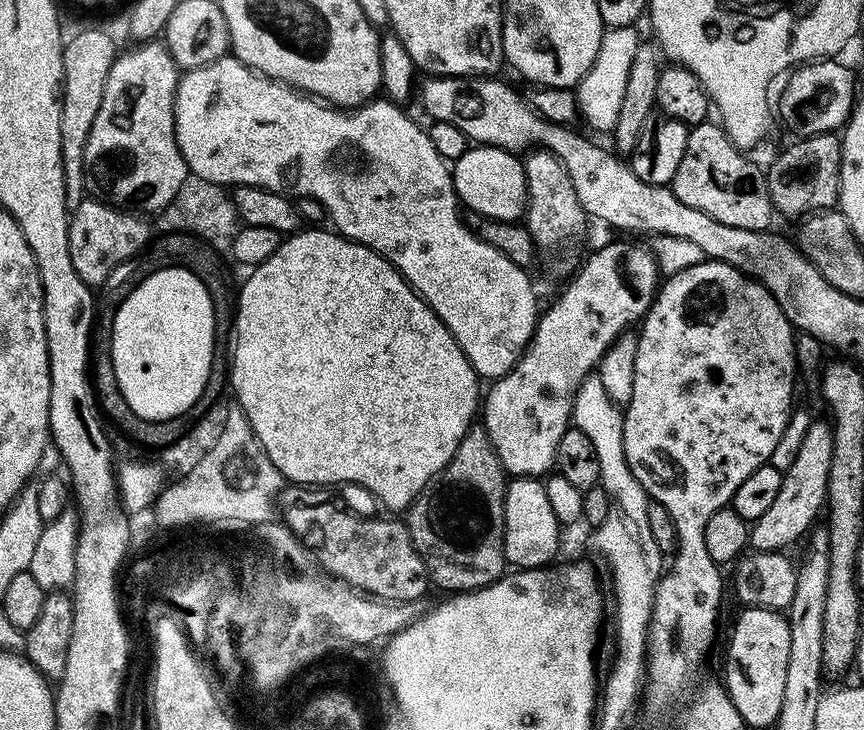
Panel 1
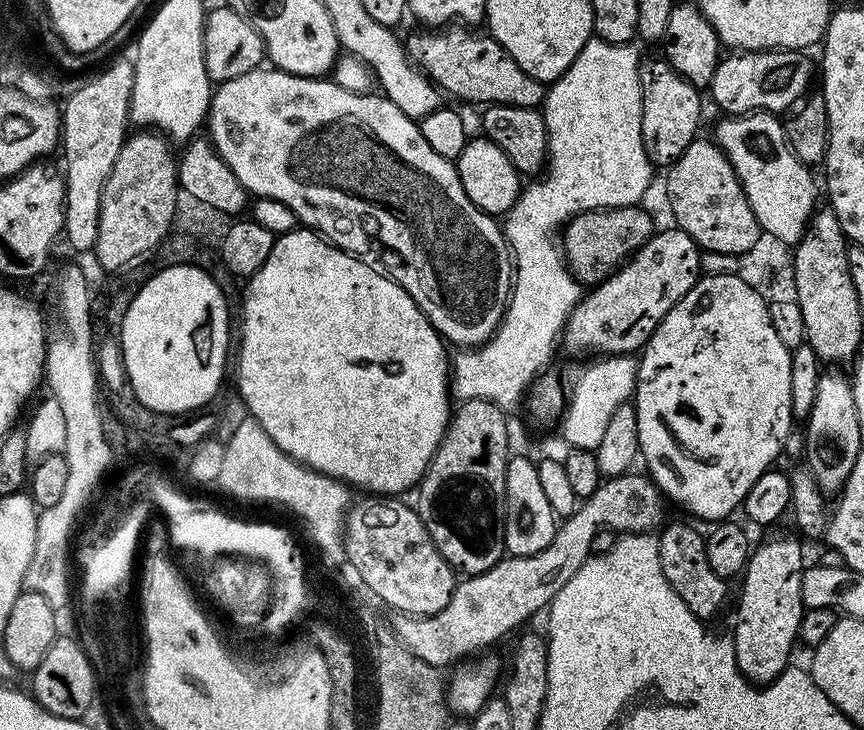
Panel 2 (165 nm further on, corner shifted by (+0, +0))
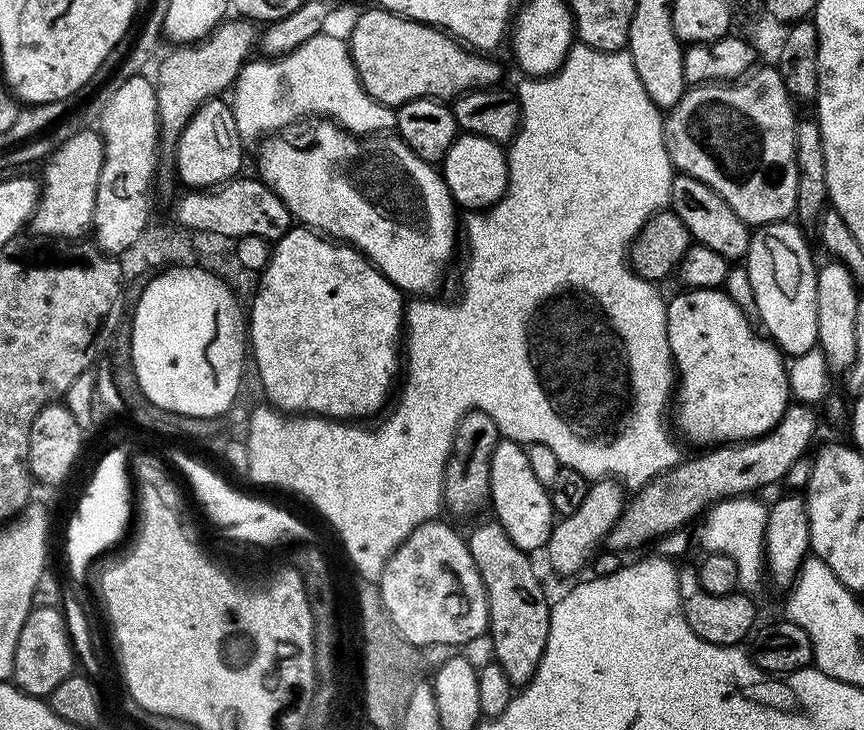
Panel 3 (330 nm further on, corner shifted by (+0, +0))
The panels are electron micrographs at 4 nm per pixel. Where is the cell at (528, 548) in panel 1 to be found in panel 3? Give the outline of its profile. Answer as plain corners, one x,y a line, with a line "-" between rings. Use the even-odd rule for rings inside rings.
501,439
494,450
494,458
490,462
490,508
493,508
495,519
499,520
500,525
510,534
510,542
518,546
522,551
529,554
536,554
545,547
545,544
552,533
554,523
554,513
552,503
548,497
548,488
534,474
530,466
530,458
526,451
525,445
516,444
513,440

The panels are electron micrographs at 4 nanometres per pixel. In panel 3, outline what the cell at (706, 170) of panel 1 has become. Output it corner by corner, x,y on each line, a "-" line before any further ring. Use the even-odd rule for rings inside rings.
683,174
673,175
672,199
670,201
671,211
682,218
686,230
690,230
693,241
702,246
710,246
717,254
722,254
729,262
747,257
748,242
750,239
750,228
730,210
730,206
710,186
703,184
698,178
690,178

